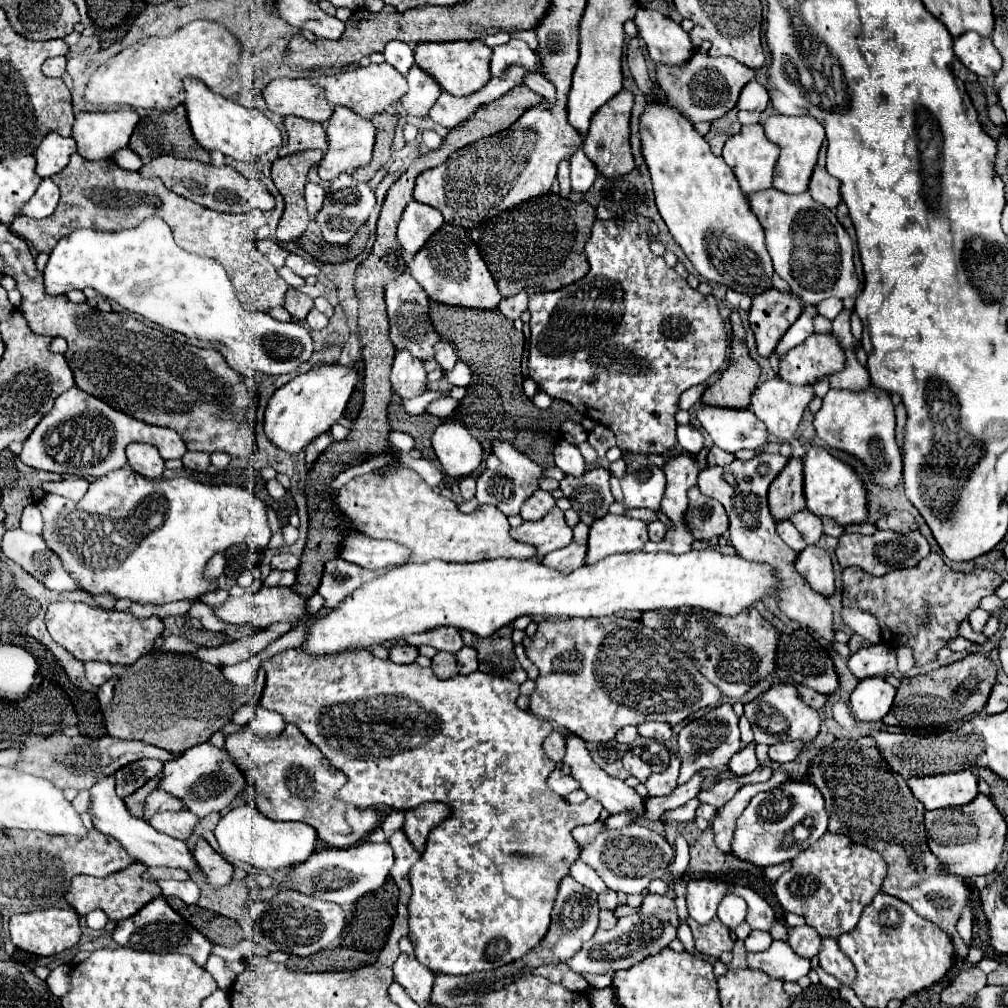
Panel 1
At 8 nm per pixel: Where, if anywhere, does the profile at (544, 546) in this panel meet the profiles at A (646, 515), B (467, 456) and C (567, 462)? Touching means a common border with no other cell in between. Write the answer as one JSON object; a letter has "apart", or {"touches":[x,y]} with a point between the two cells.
{"A":"apart","B":"apart","C":"apart"}

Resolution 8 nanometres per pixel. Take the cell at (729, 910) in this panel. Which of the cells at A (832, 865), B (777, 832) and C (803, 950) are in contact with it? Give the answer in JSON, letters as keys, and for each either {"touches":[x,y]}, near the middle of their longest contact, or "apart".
{"A":"apart","B":"apart","C":"apart"}

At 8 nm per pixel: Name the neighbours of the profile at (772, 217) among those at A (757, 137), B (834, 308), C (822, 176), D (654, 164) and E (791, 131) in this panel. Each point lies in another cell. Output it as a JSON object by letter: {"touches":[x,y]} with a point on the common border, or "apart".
{"A":{"touches":[759,191]},"B":{"touches":[828,298]},"C":{"touches":[819,202]},"D":{"touches":[763,232]},"E":{"touches":[786,192]}}

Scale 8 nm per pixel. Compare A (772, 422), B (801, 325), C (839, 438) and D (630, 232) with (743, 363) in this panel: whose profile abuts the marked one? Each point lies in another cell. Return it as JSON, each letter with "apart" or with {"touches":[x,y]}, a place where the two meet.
{"A":{"touches":[751,394]},"B":"apart","C":"apart","D":{"touches":[728,356]}}

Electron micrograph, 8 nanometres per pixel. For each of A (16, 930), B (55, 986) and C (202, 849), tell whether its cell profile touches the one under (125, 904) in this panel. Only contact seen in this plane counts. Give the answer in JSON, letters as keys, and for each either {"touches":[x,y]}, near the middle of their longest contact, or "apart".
{"A":{"touches":[75,910]},"B":"apart","C":"apart"}

